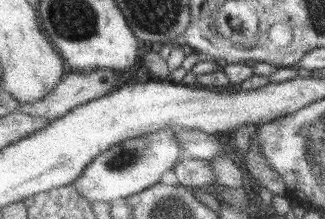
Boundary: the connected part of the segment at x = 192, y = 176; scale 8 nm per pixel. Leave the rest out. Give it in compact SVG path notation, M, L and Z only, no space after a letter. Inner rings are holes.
M180 157L172 171L178 186L202 190L214 186L214 175L208 161Z

